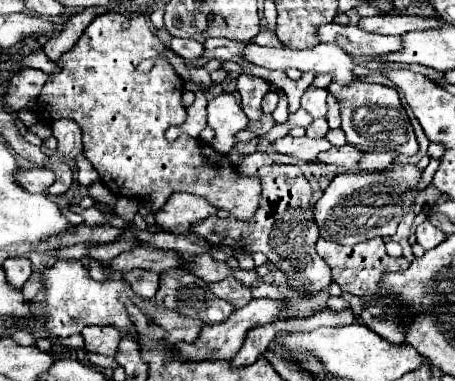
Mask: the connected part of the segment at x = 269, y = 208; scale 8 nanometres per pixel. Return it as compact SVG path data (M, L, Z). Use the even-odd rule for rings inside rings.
M254 151L244 157L238 165L240 173L258 175L262 181L262 201L258 213L250 221L240 219L220 219L208 217L192 225L192 231L208 239L210 245L228 245L232 249L244 251L262 251L270 263L288 273L288 283L302 293L318 293L326 291L332 283L330 267L316 253L314 245L318 241L318 225L314 221L314 213L310 207L312 187L308 181L302 181L302 169L298 165L280 165L270 159L264 151Z

